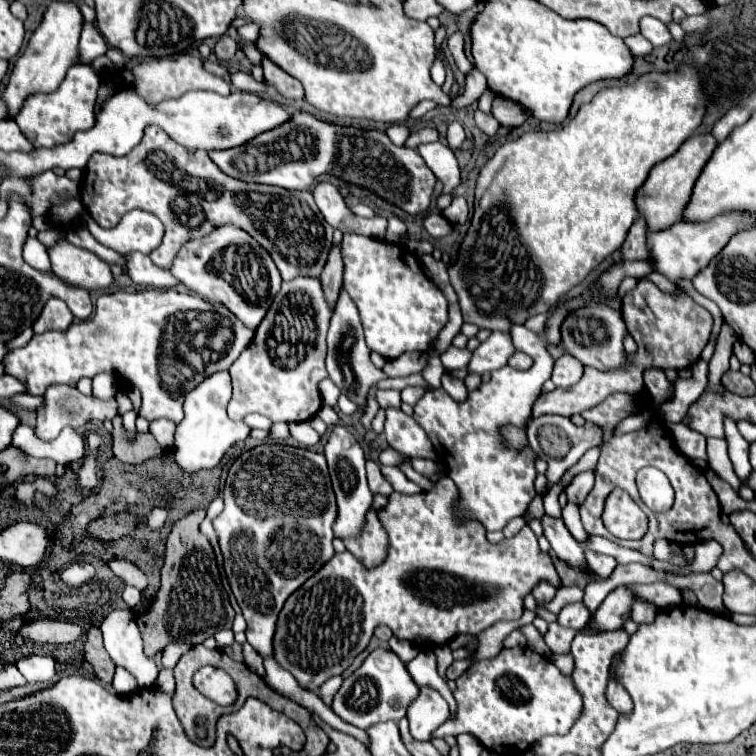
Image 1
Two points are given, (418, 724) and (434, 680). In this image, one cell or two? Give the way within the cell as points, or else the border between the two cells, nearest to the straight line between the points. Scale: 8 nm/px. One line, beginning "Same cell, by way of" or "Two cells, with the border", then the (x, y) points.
Two cells, with the border (420, 688), (426, 686), (436, 689), (441, 693), (448, 701), (452, 714)

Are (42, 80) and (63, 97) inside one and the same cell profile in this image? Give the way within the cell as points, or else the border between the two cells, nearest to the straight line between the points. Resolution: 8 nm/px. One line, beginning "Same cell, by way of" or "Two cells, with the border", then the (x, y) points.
Two cells, with the border (15, 120), (15, 117), (25, 104), (26, 98), (37, 93), (54, 93), (54, 90), (57, 90), (63, 82), (68, 70), (73, 65), (78, 64)

